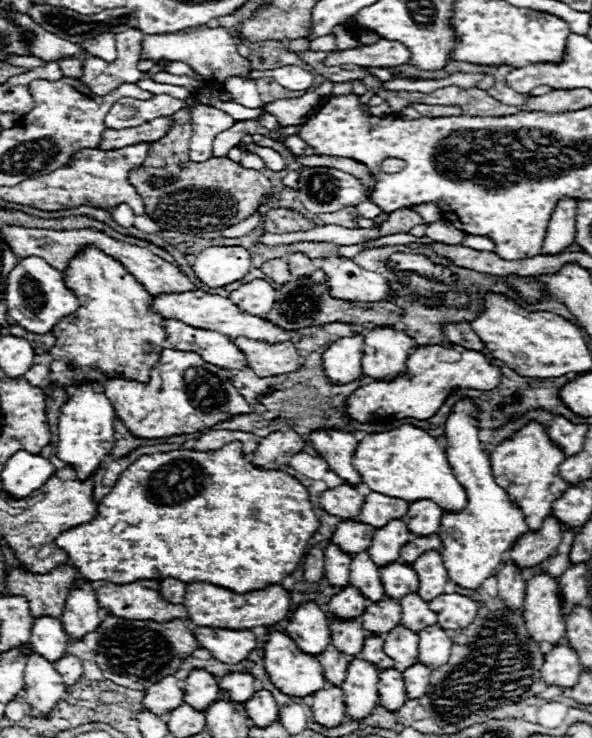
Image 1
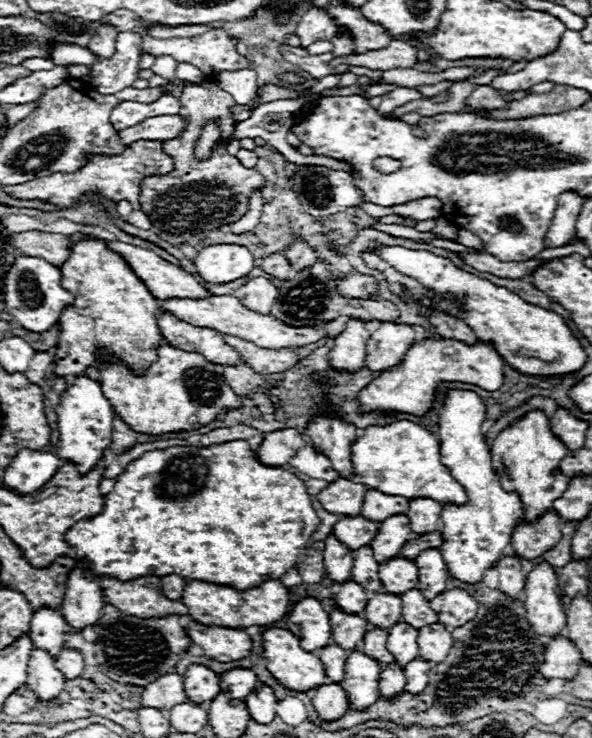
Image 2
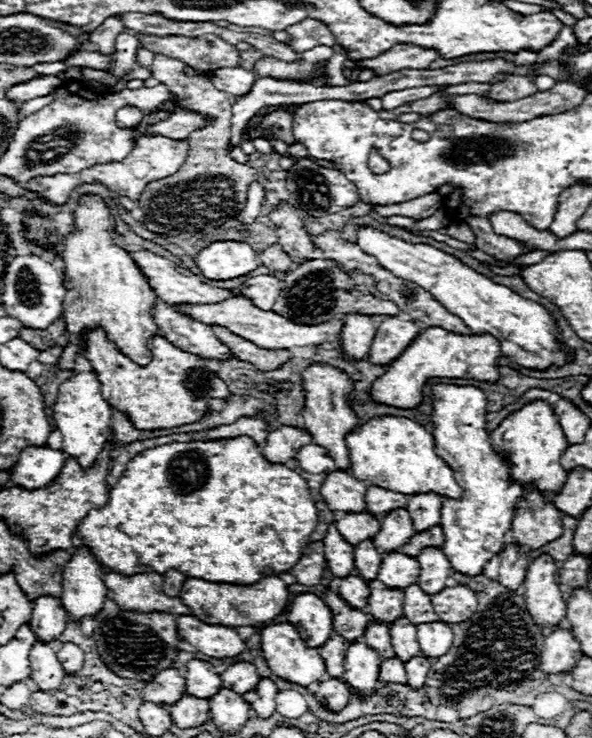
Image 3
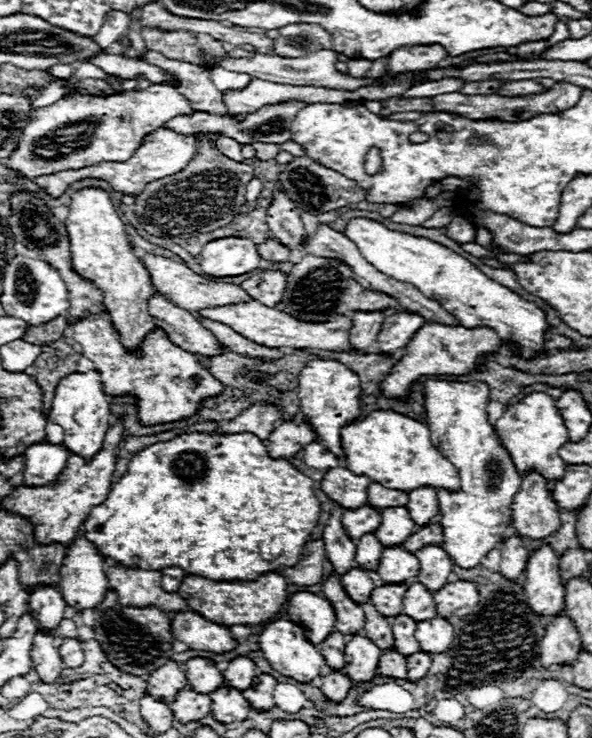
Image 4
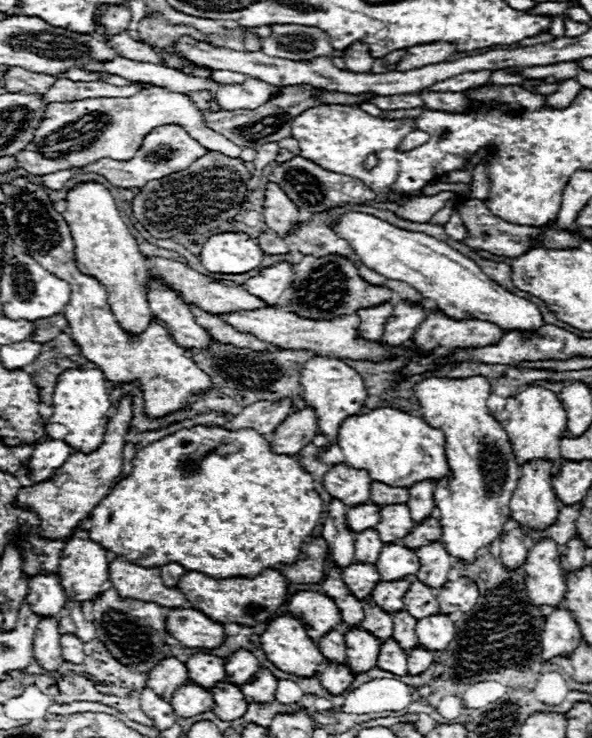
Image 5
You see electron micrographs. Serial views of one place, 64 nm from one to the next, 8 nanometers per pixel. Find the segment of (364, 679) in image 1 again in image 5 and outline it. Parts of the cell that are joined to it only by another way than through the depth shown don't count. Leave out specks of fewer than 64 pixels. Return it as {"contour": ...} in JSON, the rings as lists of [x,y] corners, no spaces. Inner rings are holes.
{"contour":[[[352,628],[346,634],[346,656],[348,656],[348,668],[356,674],[364,674],[376,666],[380,642],[370,636],[370,632],[362,628]]]}

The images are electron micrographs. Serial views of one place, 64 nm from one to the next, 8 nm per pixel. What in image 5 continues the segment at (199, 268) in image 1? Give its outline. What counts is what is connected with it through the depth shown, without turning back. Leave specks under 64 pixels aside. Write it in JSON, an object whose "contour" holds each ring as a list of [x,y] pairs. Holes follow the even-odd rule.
{"contour":[[[242,232],[214,234],[206,240],[200,262],[208,272],[216,274],[242,274],[260,268],[264,254],[258,242]]]}

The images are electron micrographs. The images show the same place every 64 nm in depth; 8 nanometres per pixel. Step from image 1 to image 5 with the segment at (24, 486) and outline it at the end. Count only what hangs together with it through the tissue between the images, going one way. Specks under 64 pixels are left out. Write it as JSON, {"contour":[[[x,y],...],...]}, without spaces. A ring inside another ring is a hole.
{"contour":[[[46,440],[42,444],[34,444],[32,456],[28,462],[28,468],[30,468],[28,478],[32,482],[52,480],[52,470],[60,468],[72,452],[74,450],[66,446],[64,440]]]}

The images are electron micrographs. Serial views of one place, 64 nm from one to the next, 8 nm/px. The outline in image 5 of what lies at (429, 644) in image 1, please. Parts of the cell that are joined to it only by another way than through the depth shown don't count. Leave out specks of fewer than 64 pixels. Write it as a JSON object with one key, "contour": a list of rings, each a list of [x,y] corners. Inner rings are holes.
{"contour":[[[446,614],[422,618],[416,624],[418,642],[426,650],[446,650],[446,646],[454,640],[454,634],[454,622]]]}

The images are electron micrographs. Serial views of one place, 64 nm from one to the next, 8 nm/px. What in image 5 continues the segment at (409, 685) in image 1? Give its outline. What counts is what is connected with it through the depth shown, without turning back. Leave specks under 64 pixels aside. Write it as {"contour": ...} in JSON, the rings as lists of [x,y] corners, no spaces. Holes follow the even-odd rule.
{"contour":[[[416,648],[414,652],[408,652],[408,674],[416,676],[422,674],[432,664],[432,652],[426,652],[424,648]]]}

